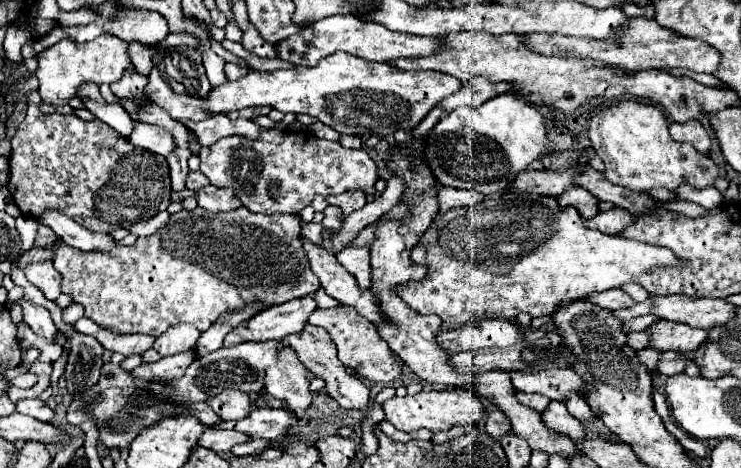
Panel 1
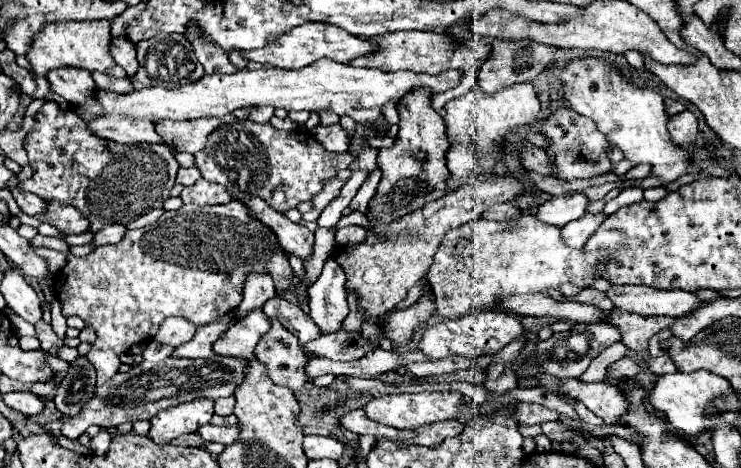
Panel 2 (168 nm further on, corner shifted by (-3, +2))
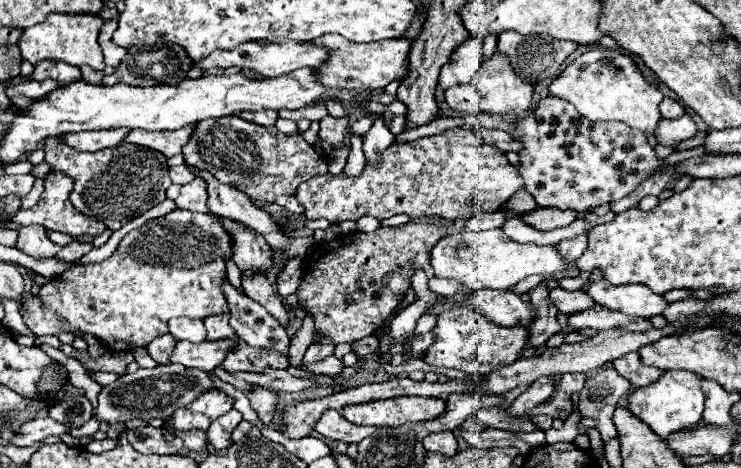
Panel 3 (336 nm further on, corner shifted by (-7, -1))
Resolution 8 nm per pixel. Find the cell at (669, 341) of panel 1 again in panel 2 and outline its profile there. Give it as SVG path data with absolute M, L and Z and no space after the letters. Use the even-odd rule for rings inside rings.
M612 309L608 321L620 327L622 343L632 351L646 351L650 337L662 329L670 329L674 323L672 317L642 317L636 313L622 313L618 309Z

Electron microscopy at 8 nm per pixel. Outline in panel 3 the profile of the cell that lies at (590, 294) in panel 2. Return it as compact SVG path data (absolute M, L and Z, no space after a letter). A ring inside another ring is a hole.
M554 288L550 290L550 300L554 302L554 306L564 312L564 314L572 314L572 312L578 312L578 310L586 310L586 308L592 308L596 302L584 294L582 290L574 290L574 292L568 292L568 290L562 290L562 288Z

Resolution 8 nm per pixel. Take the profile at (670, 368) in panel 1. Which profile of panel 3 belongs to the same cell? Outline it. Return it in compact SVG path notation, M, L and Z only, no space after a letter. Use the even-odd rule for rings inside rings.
M638 352L620 356L620 358L614 362L614 368L616 368L616 372L618 372L620 376L628 378L628 382L632 382L632 386L636 386L636 388L648 386L650 382L654 382L654 380L658 380L658 378L662 376L662 370L642 364Z

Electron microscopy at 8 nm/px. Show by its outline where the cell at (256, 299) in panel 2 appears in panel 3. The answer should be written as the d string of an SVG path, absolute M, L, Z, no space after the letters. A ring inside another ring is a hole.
M218 218L228 234L232 234L232 260L240 266L240 270L248 272L250 268L268 272L274 266L272 250L256 230L248 230L248 226L240 226L240 222L232 222L230 218Z

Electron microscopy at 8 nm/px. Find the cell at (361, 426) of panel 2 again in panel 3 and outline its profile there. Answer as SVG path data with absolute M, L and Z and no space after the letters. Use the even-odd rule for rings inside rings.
M326 410L316 422L314 430L330 440L342 440L346 444L358 444L362 438L374 434L374 426L358 426L342 418L338 410Z

